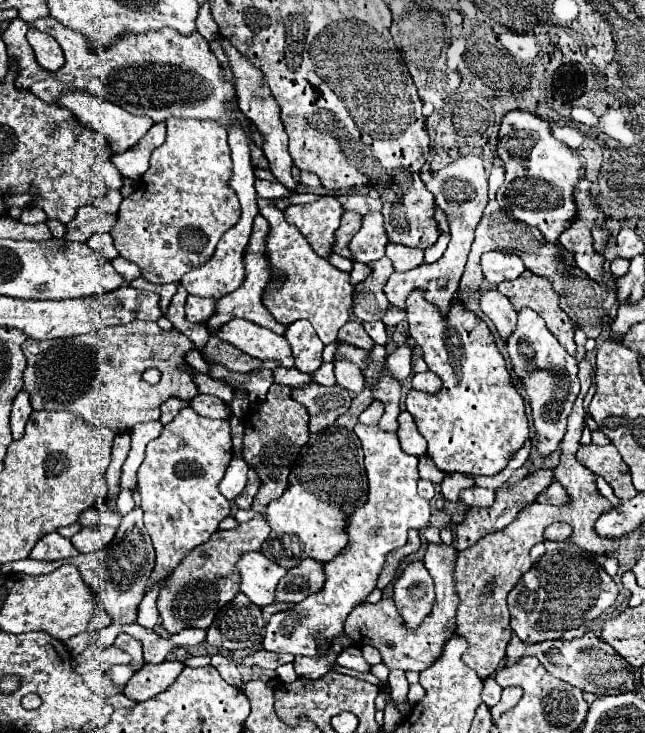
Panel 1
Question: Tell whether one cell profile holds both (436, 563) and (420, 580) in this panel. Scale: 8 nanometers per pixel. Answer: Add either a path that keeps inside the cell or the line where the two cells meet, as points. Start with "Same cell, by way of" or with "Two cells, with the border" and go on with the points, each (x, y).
Two cells, with the border (393, 597), (397, 609), (409, 629), (416, 629), (423, 622), (423, 619), (430, 615), (436, 599), (436, 593), (433, 578), (422, 561)

